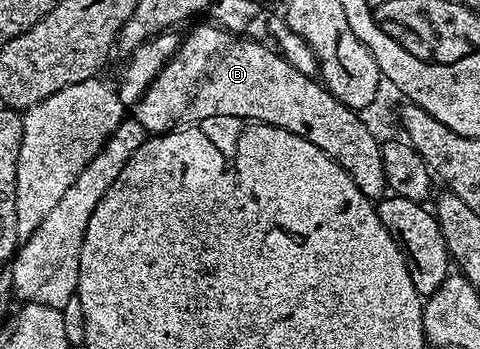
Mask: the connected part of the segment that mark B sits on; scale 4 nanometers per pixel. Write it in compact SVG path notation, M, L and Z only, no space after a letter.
M220 25L212 26L190 26L190 31L182 39L177 33L155 35L128 56L129 64L121 75L119 94L125 110L145 132L164 133L186 125L204 124L204 119L221 118L249 119L245 121L275 125L323 149L323 153L327 153L327 157L334 159L349 174L351 181L359 185L359 189L368 199L380 201L386 198L387 184L383 171L381 144L371 137L370 130L358 112L343 105L343 101L336 99L325 88L325 84L314 76L299 73L299 69L292 67L281 56L280 50L273 48L272 51L272 46L233 35Z

